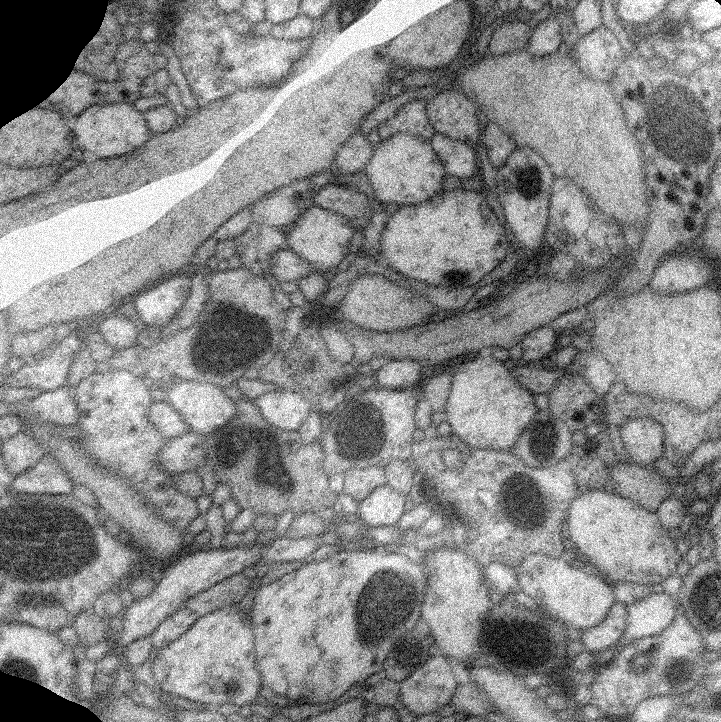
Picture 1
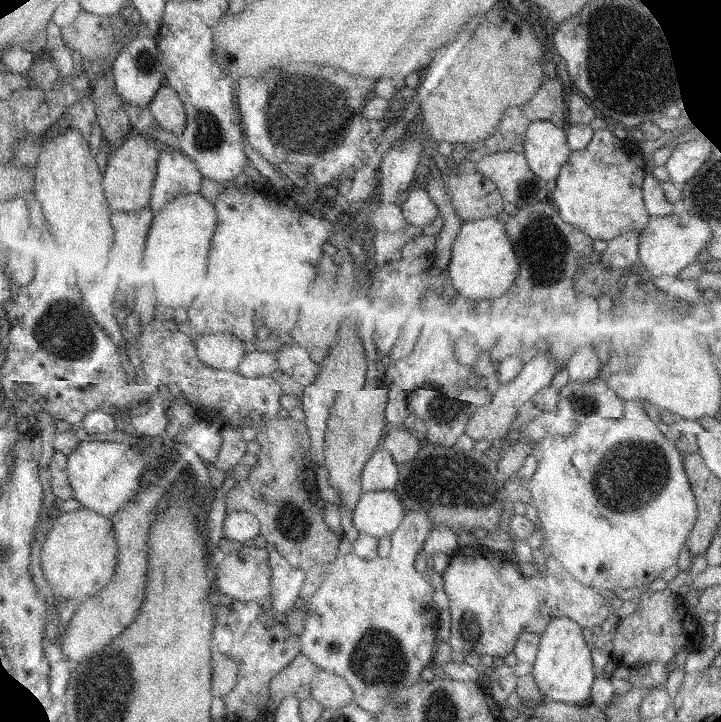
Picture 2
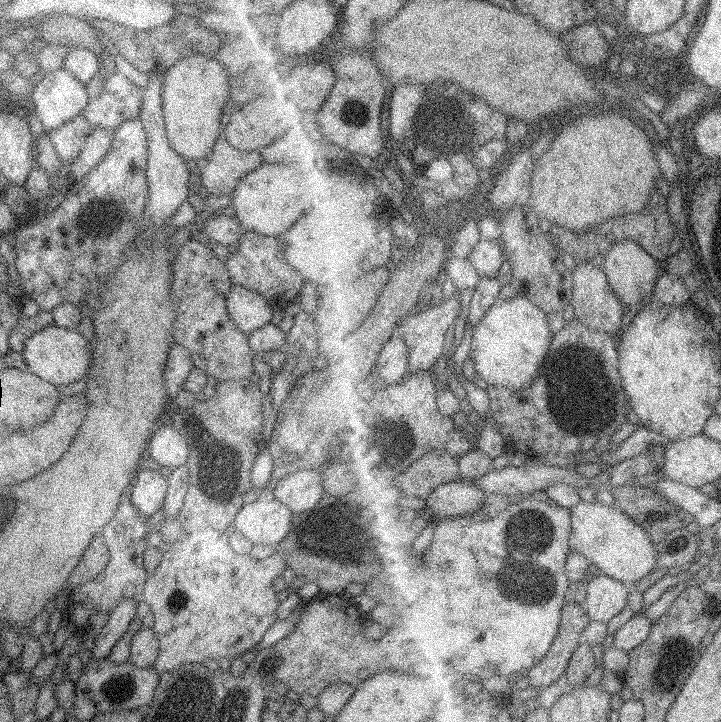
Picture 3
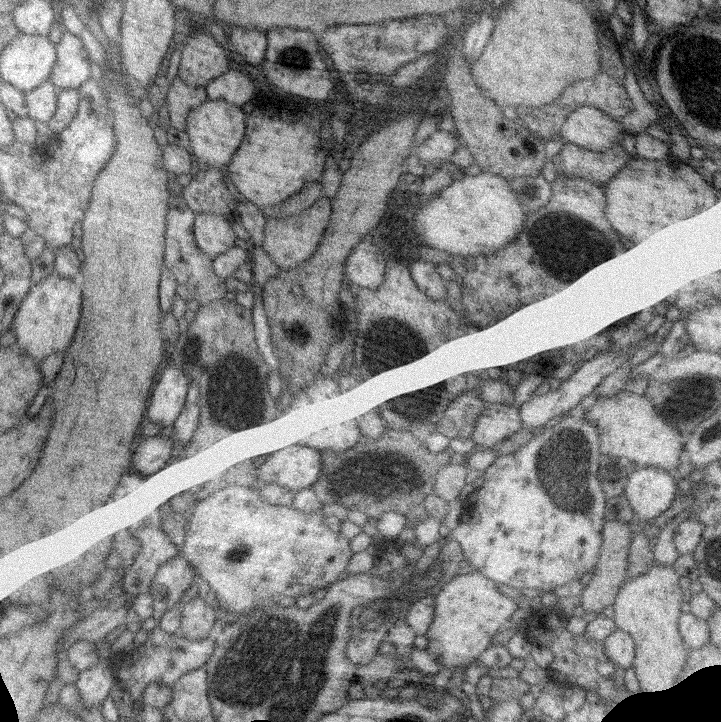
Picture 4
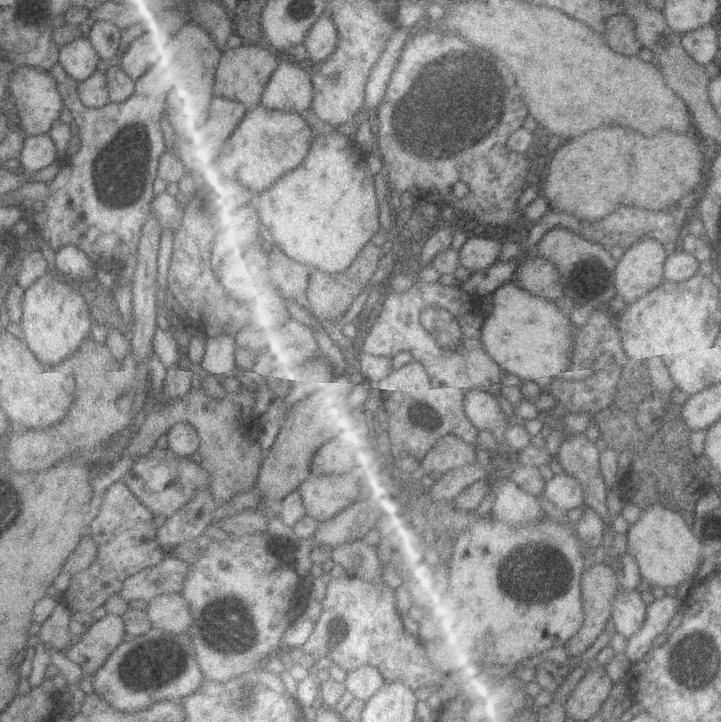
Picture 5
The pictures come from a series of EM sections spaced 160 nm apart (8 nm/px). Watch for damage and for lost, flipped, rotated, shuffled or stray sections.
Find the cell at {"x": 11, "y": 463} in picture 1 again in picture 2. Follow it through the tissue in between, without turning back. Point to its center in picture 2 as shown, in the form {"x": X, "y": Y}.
{"x": 330, "y": 691}

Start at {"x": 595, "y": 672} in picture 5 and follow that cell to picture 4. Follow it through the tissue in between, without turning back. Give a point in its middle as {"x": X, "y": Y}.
{"x": 640, "y": 558}

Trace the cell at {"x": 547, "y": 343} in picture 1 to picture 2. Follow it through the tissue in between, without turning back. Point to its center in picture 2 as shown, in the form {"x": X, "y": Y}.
{"x": 419, "y": 210}

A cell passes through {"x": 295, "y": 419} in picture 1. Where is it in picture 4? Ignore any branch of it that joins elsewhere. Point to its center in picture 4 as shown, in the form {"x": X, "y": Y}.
{"x": 336, "y": 430}

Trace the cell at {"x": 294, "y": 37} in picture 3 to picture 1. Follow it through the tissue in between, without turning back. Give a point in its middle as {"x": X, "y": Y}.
{"x": 546, "y": 37}

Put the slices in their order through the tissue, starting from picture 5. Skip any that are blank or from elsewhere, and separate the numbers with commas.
5, 2, 3, 4, 1

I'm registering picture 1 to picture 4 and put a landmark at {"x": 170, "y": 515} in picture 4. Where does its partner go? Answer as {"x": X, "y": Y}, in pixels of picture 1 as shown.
{"x": 93, "y": 365}

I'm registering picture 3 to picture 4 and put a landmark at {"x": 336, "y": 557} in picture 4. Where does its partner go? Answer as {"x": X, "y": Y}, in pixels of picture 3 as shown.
{"x": 262, "y": 619}

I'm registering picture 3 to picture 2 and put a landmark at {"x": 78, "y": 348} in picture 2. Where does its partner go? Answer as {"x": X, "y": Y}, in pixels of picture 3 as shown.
{"x": 122, "y": 245}

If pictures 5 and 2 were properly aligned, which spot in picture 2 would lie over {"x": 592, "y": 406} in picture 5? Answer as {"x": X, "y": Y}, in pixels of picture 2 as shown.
{"x": 555, "y": 295}

